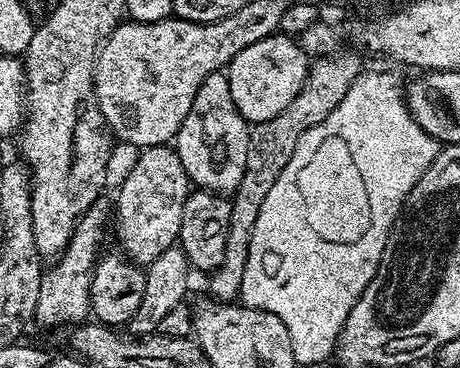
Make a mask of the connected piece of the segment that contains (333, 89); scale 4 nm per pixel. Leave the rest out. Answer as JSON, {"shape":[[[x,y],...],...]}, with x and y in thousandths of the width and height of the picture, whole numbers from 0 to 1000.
{"shape":[[[726,139],[722,147],[689,158],[674,171],[672,198],[633,283],[593,321],[552,334],[541,351],[541,405],[537,408],[537,451],[528,473],[528,495],[520,495],[513,522],[502,533],[502,592],[498,595],[498,644],[493,679],[485,690],[485,712],[452,753],[452,802],[474,821],[507,821],[524,802],[528,777],[528,734],[537,723],[537,690],[546,679],[546,636],[554,625],[554,592],[563,592],[563,560],[580,541],[589,505],[598,505],[598,484],[615,473],[615,451],[633,440],[633,418],[641,418],[641,397],[650,397],[650,375],[676,342],[693,342],[728,288],[746,272],[746,255],[763,234],[763,223],[785,204],[789,177],[767,141]]]}

